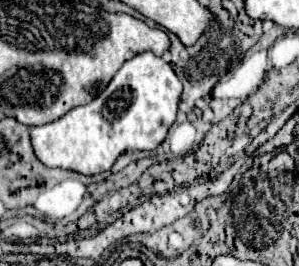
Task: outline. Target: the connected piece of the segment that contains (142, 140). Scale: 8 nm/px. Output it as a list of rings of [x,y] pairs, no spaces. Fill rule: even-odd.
[[[151,51],[125,61],[109,85],[91,103],[79,105],[61,119],[31,127],[31,145],[37,159],[47,167],[63,167],[83,175],[109,171],[125,149],[153,151],[175,123],[181,81],[163,57]]]

